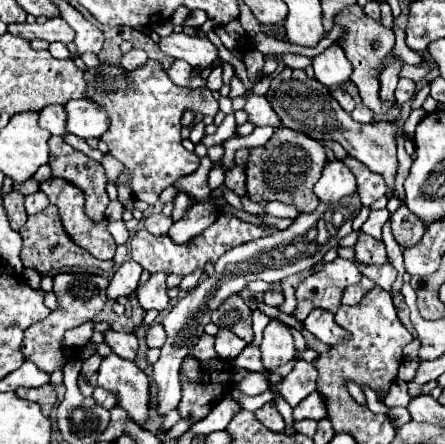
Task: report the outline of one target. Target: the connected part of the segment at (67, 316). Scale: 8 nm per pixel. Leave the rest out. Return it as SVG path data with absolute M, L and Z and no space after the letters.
M58 273L58 275L54 275L52 291L58 299L58 307L54 311L50 311L50 315L46 319L30 325L30 329L24 331L22 355L48 375L52 375L58 367L64 367L64 365L72 363L74 359L80 359L82 349L66 347L62 343L64 333L68 329L74 329L74 327L90 321L92 317L96 317L102 311L104 303L108 301L106 287L108 287L108 279L102 275L90 275L90 273Z

